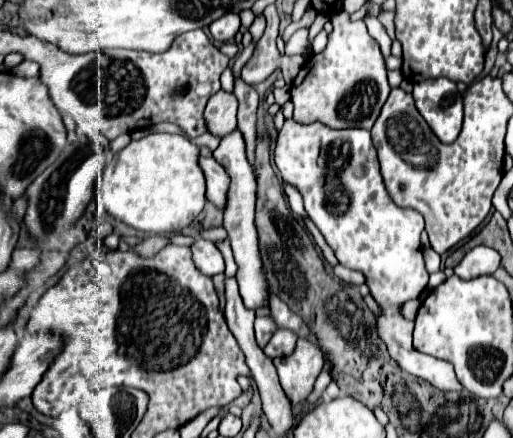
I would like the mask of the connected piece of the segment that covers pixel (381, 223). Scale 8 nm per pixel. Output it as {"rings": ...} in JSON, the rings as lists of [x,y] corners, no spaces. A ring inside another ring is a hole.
{"rings":[[[286,120],[276,138],[274,162],[276,162],[276,168],[280,170],[282,180],[296,186],[298,192],[302,194],[306,214],[318,226],[324,240],[332,248],[334,256],[338,258],[338,262],[350,270],[358,270],[364,274],[366,286],[370,288],[372,298],[378,302],[382,310],[380,316],[376,318],[376,334],[386,344],[390,358],[396,360],[396,364],[404,372],[430,382],[438,390],[462,390],[462,384],[458,384],[454,376],[454,368],[450,368],[450,364],[446,364],[444,360],[420,354],[418,350],[412,348],[414,322],[402,316],[402,306],[404,302],[418,298],[428,284],[428,272],[424,268],[422,250],[420,250],[420,232],[424,230],[424,218],[420,212],[412,208],[396,206],[392,198],[388,196],[382,176],[380,176],[378,156],[376,156],[376,148],[372,144],[370,132],[364,128],[334,130],[318,122],[300,126],[300,124],[294,124],[294,120]]]}

